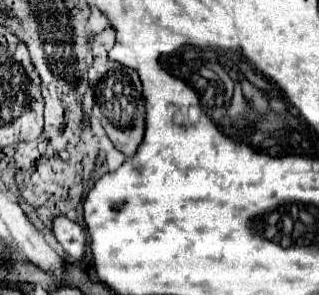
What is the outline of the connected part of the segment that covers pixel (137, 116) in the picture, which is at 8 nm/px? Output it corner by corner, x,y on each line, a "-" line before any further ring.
113,26
105,28
103,32
95,34
89,40
91,54
93,54
93,68
99,74
99,80
91,86
91,92
95,96
91,116
101,124
101,128
105,130
109,140
115,144
115,148
131,158
135,154
135,150
139,148
143,134
145,134
145,98
143,98
143,86
139,82
139,74
135,74
135,70
131,70
119,62
109,60
107,52
113,48
113,44
115,44

